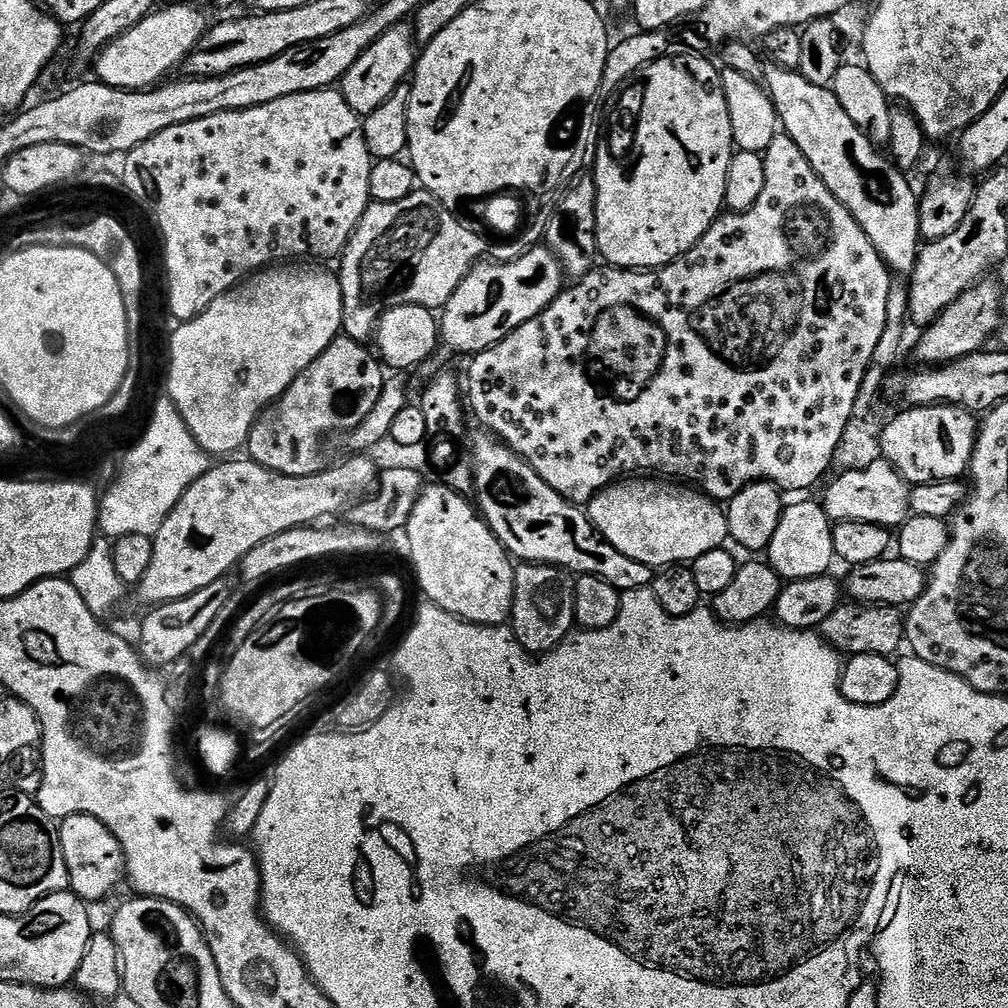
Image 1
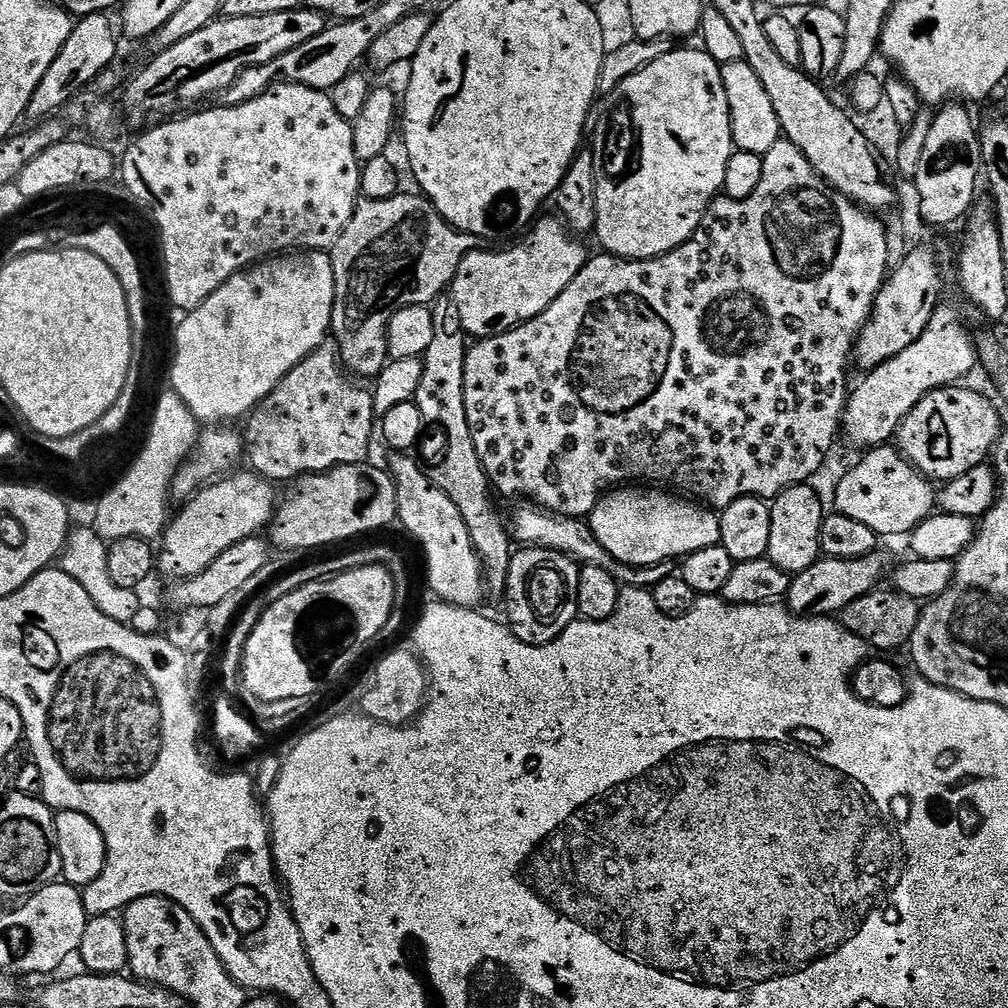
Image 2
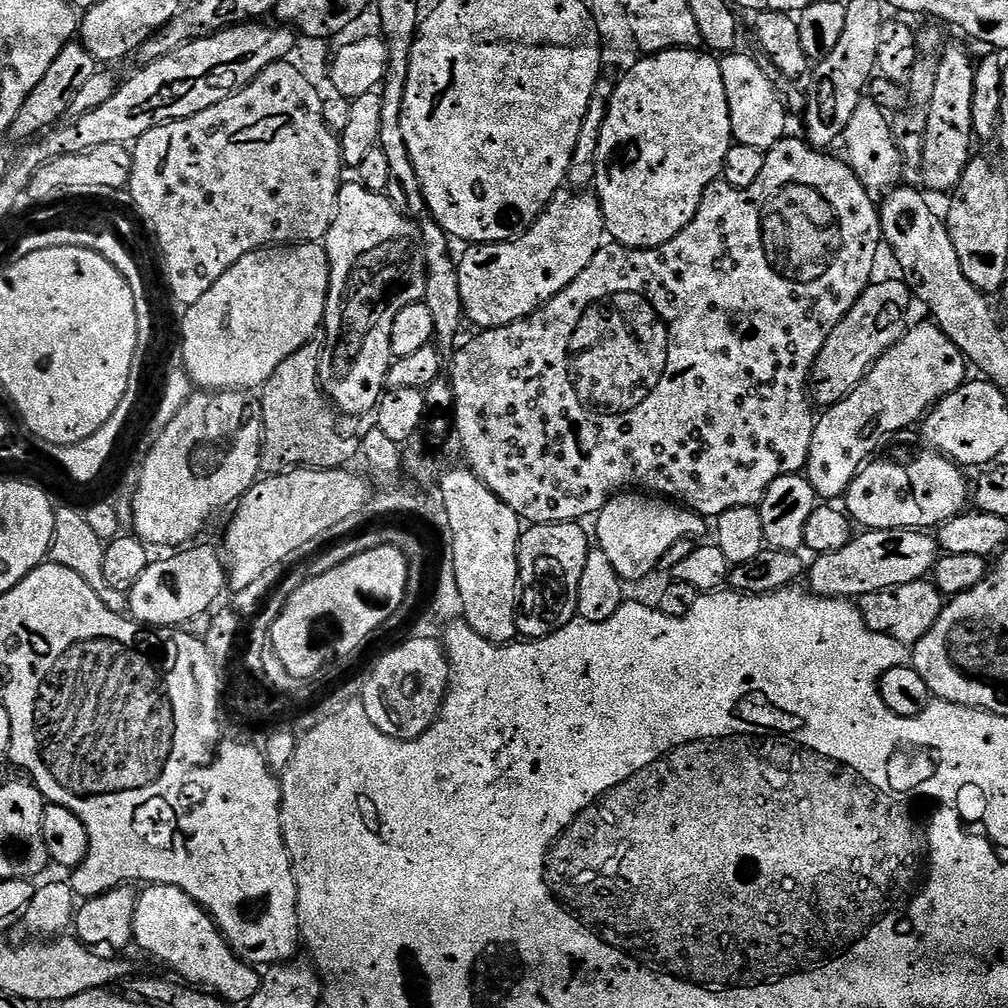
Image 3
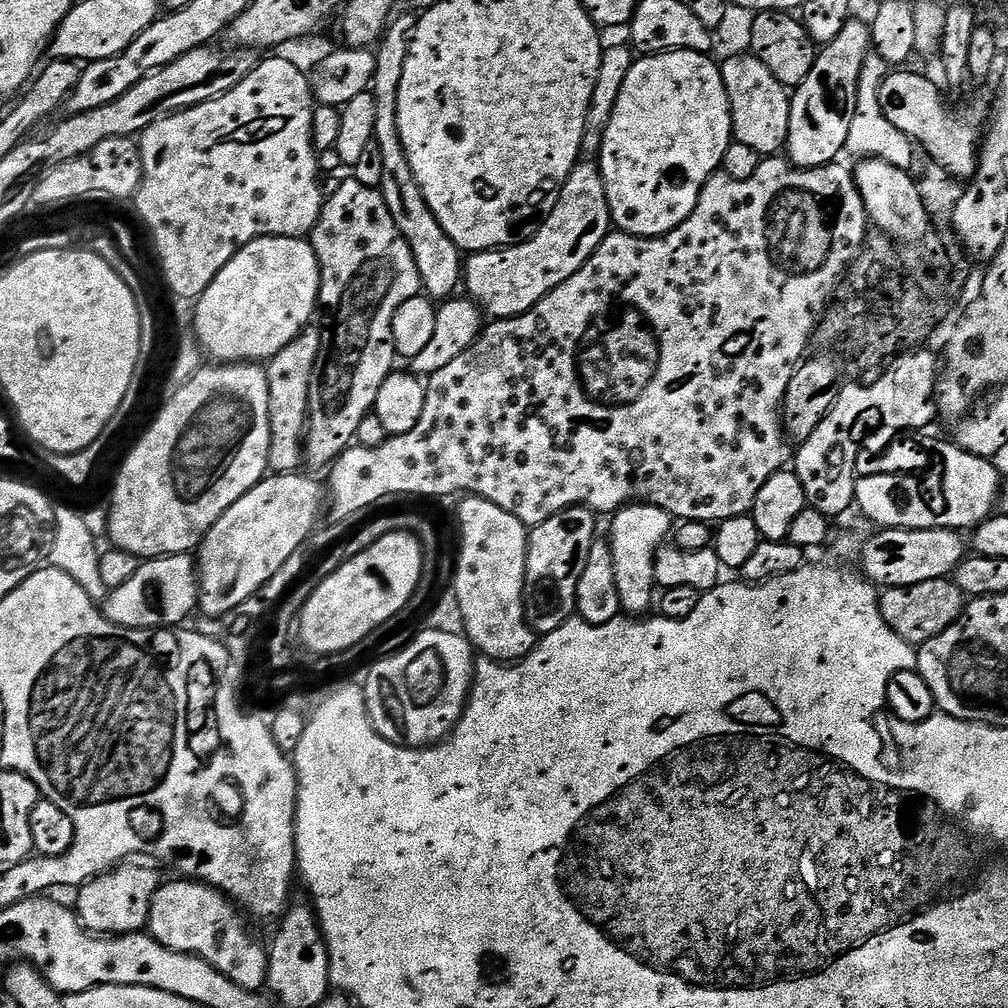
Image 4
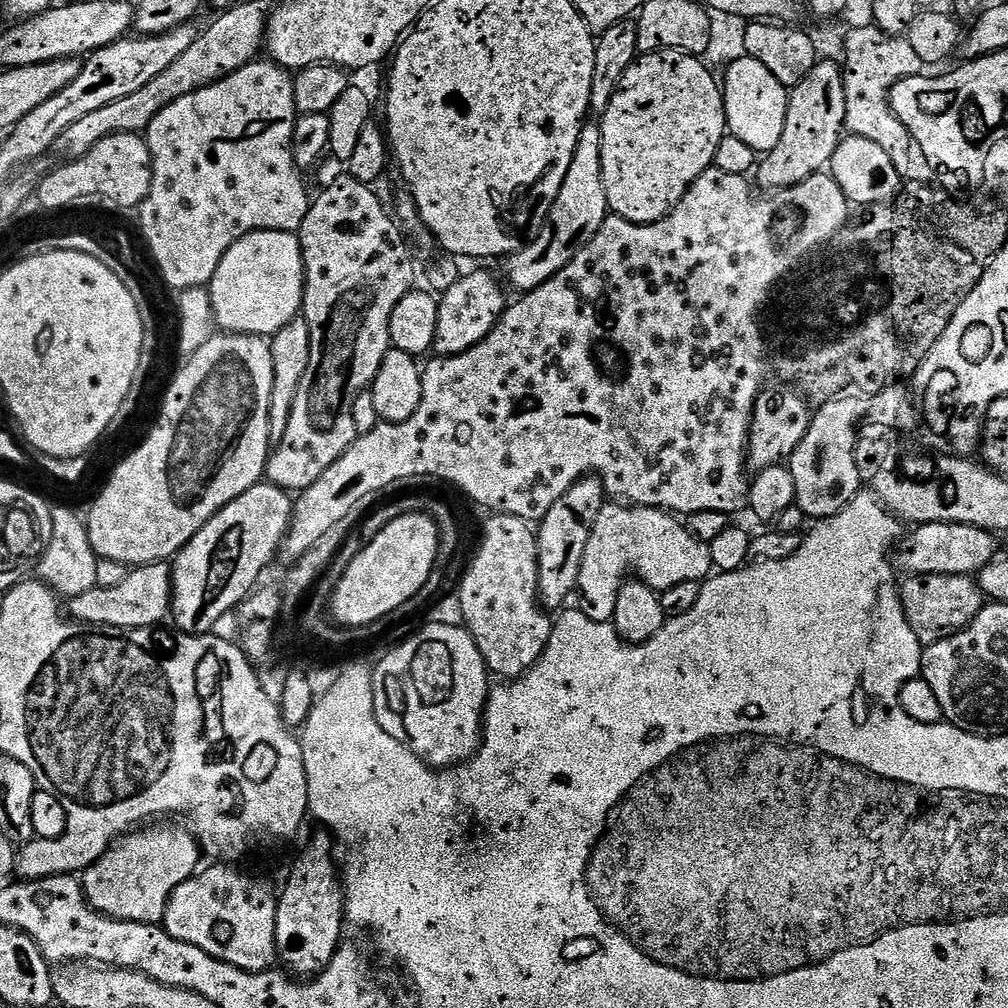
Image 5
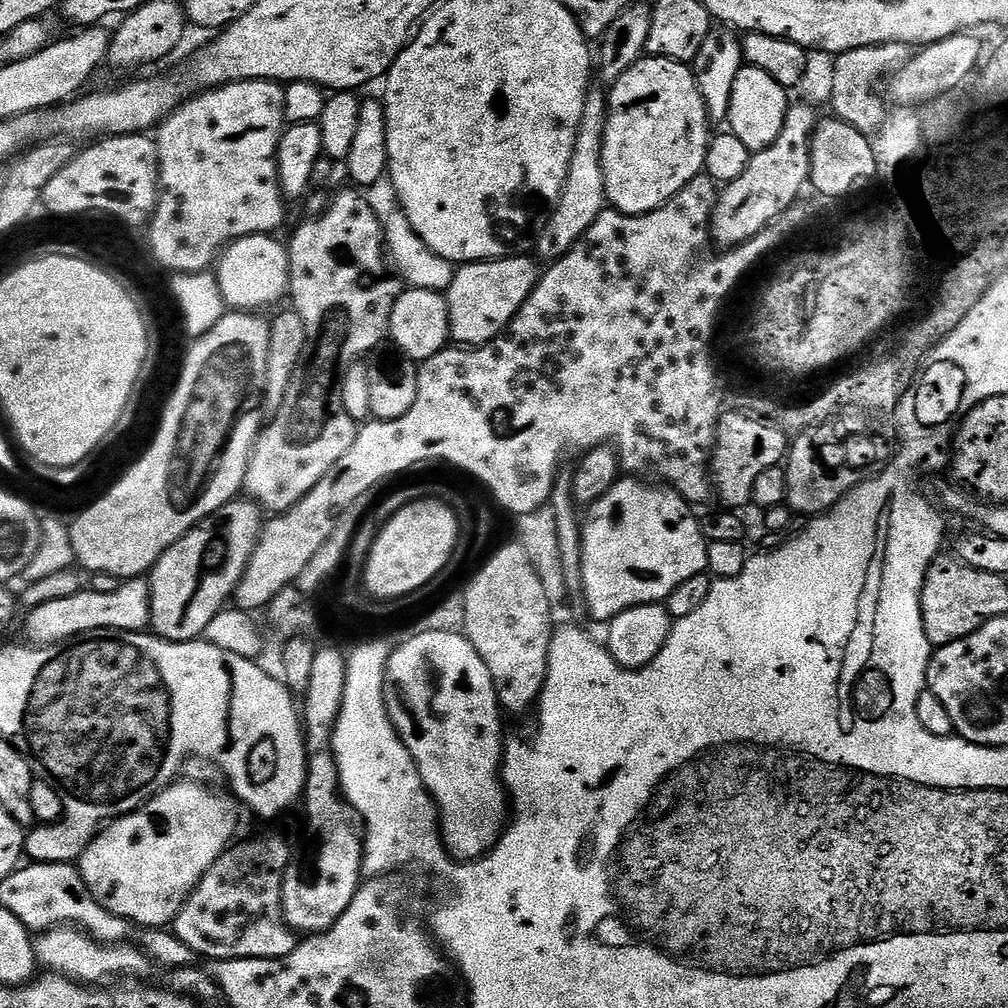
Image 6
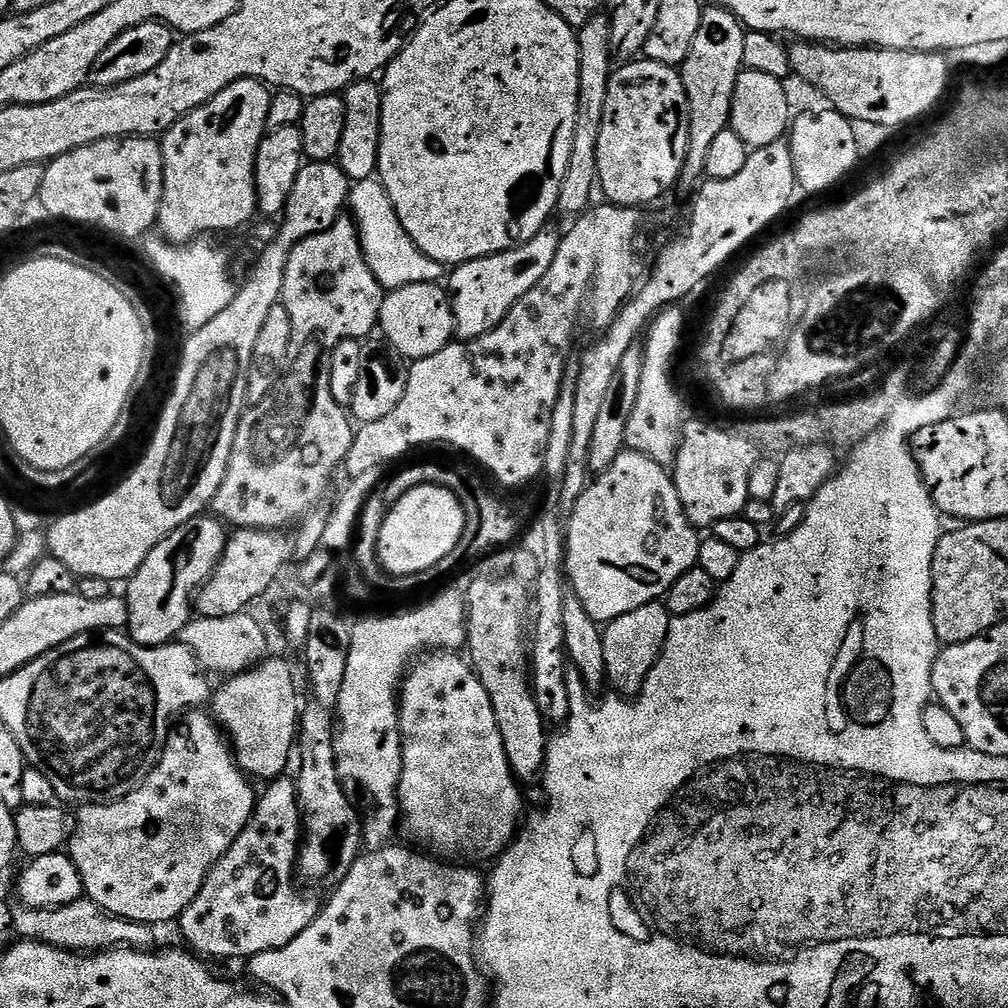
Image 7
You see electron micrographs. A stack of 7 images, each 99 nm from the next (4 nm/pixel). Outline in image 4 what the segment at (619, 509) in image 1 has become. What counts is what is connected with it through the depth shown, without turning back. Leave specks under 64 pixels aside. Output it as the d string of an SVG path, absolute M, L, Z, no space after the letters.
M629 502L611 517L612 565L614 566L614 582L618 586L620 607L628 614L644 614L648 607L653 607L656 583L656 553L660 551L664 540L669 539L674 528L674 518L666 510L653 504Z

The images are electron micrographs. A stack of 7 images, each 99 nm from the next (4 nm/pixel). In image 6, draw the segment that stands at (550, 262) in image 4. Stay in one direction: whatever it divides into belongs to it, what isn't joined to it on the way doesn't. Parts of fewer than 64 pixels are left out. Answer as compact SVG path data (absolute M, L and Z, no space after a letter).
M589 91L584 99L582 122L578 126L578 134L574 142L574 154L570 158L570 166L566 170L566 182L560 191L560 197L548 215L548 225L540 231L534 245L534 252L541 261L555 262L566 255L590 230L592 223L600 212L605 211L604 171L602 170L602 146L604 145L604 127L608 121L608 101L605 93Z

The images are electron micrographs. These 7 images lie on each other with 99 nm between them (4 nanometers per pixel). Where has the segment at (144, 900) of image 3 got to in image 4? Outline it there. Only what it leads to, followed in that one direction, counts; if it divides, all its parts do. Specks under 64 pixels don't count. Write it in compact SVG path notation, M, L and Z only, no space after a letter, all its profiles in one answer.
M172 879L176 880L161 883L152 899L147 926L150 935L170 950L200 956L235 984L260 992L268 982L269 949L252 937L245 913L219 888L198 880Z

